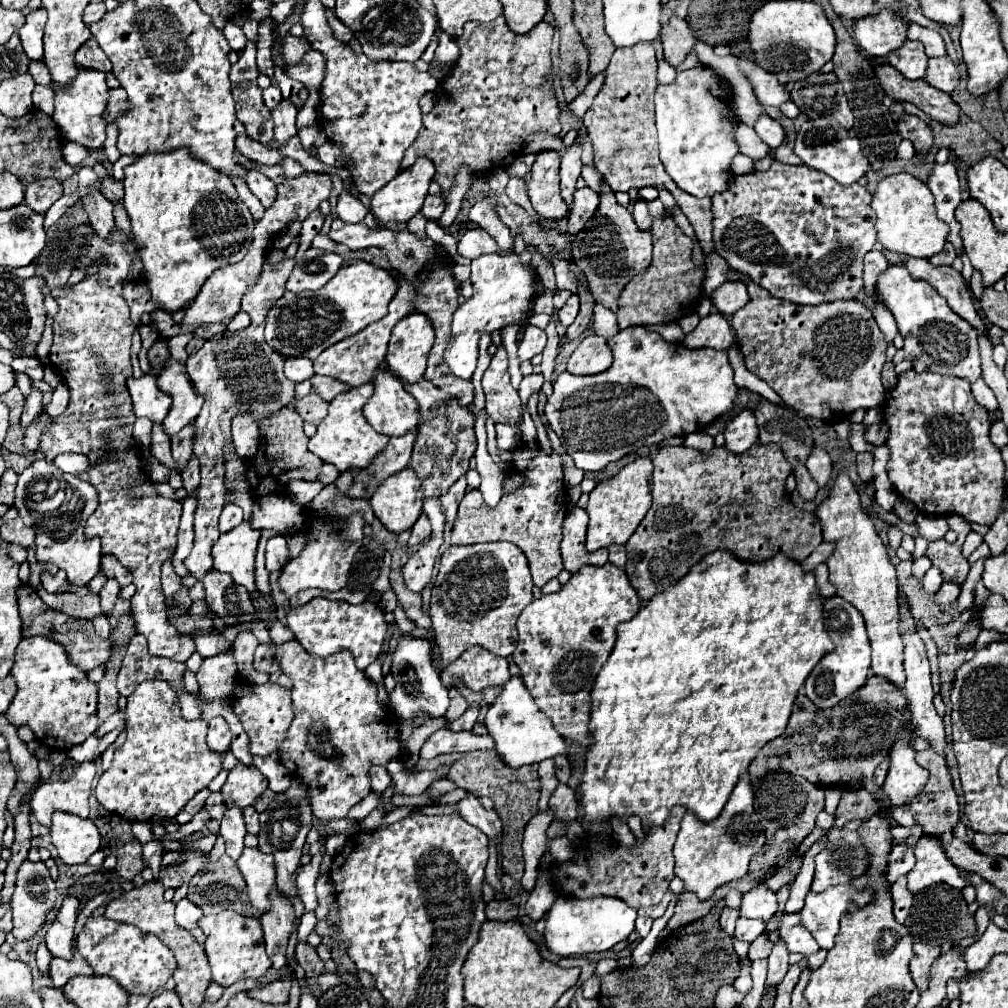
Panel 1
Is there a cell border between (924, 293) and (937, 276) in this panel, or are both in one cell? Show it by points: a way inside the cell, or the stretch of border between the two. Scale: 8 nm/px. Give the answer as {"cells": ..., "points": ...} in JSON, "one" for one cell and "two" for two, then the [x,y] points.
{"cells":"two","points":[[903,264],[904,268],[907,268],[915,279],[922,279],[930,283],[937,290],[937,293],[947,300],[949,307],[970,324]]}

